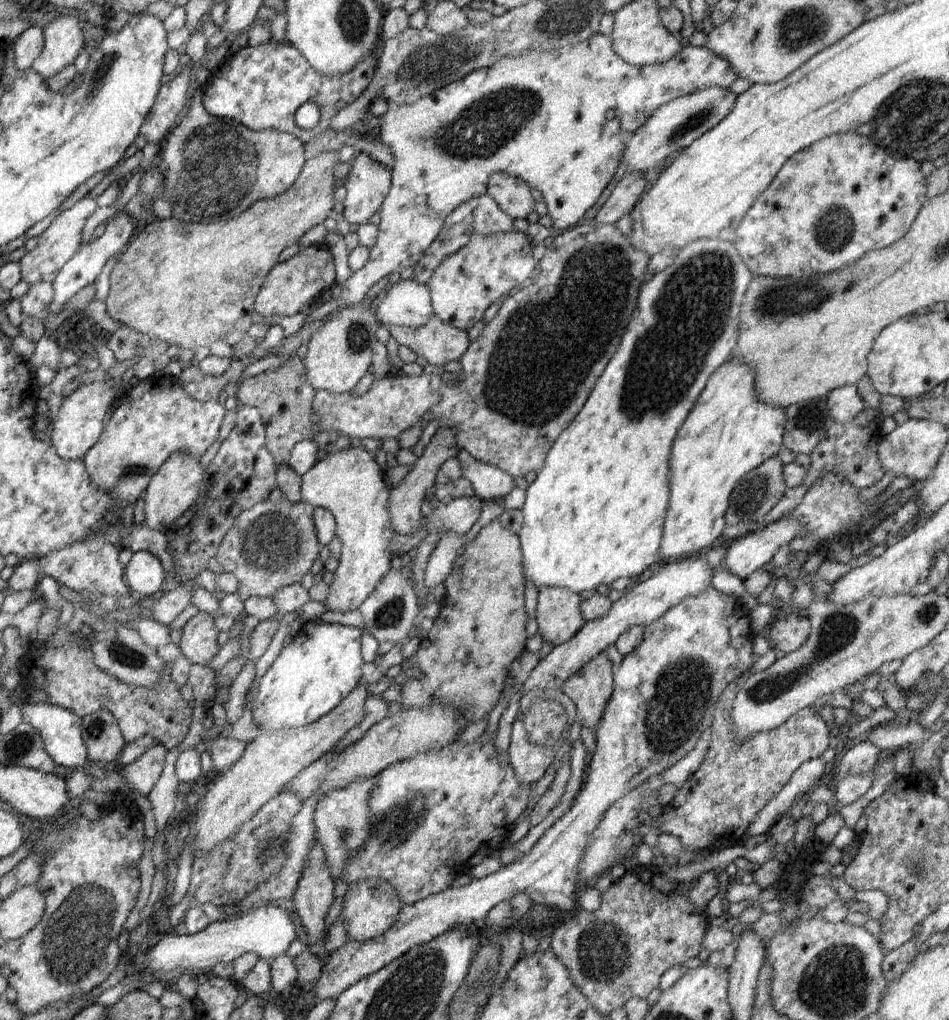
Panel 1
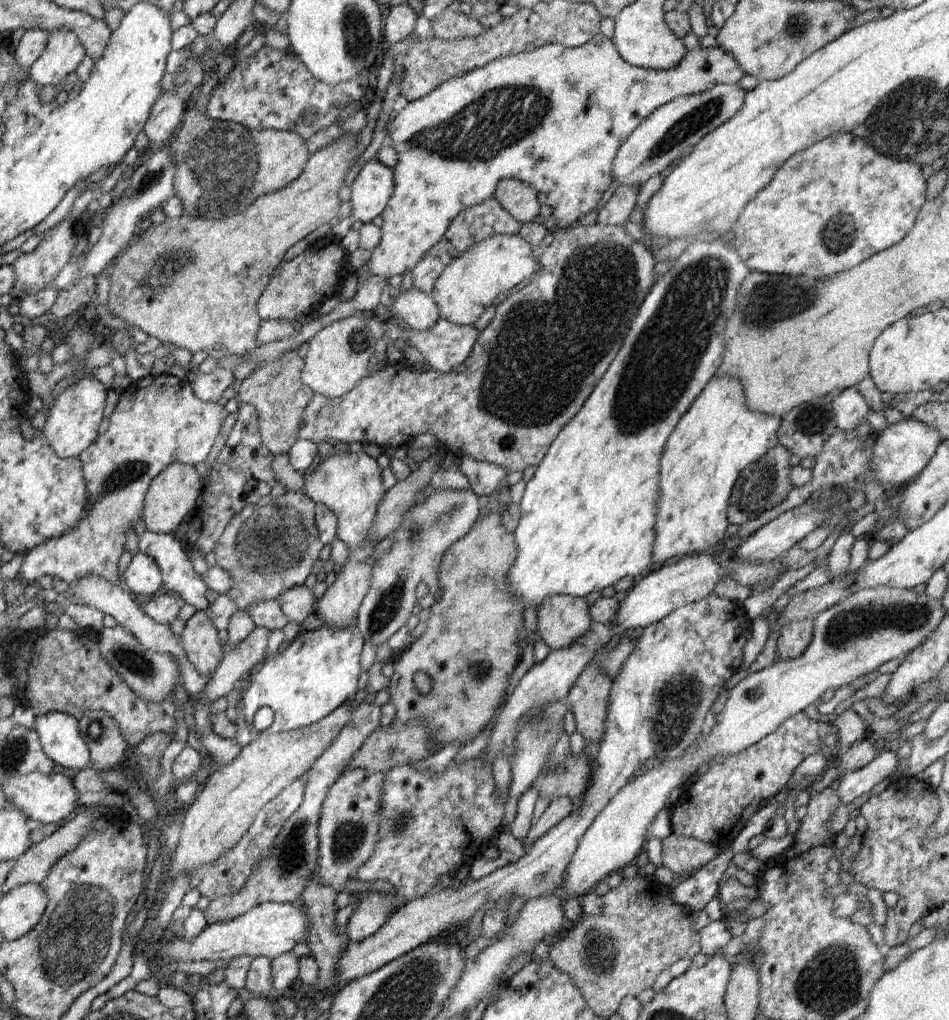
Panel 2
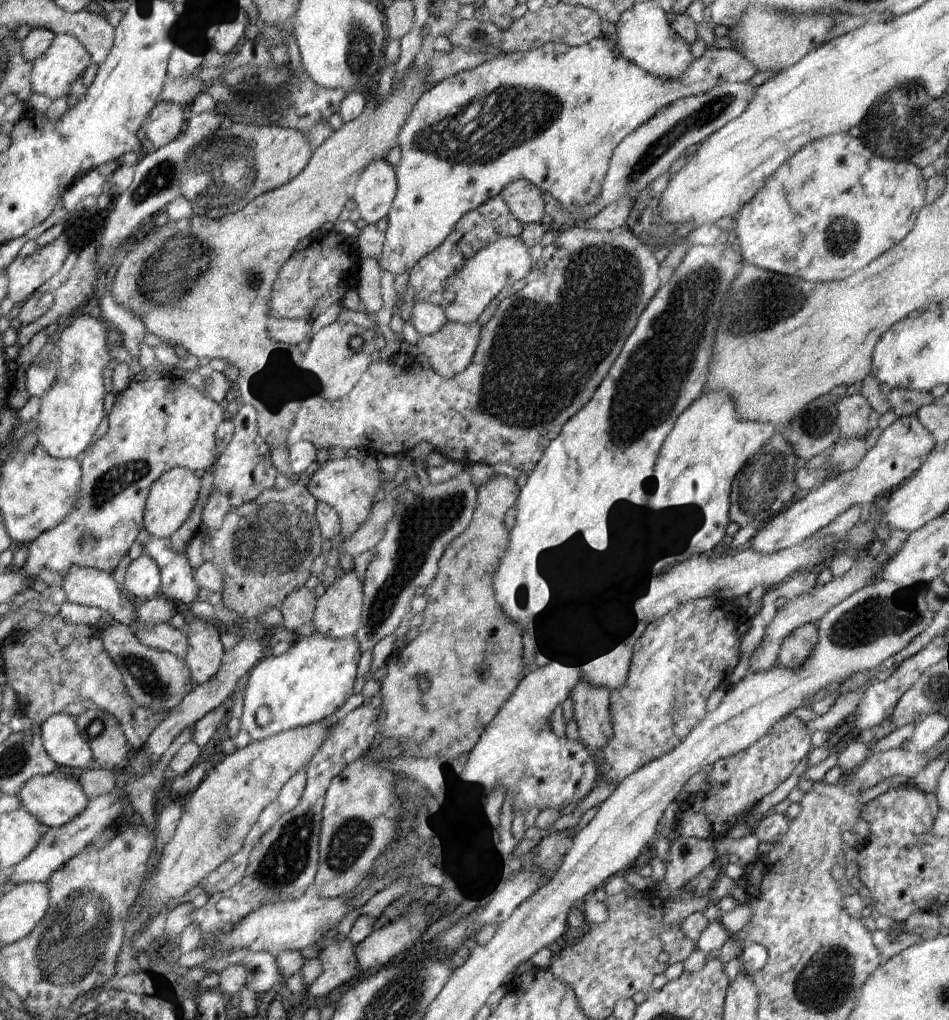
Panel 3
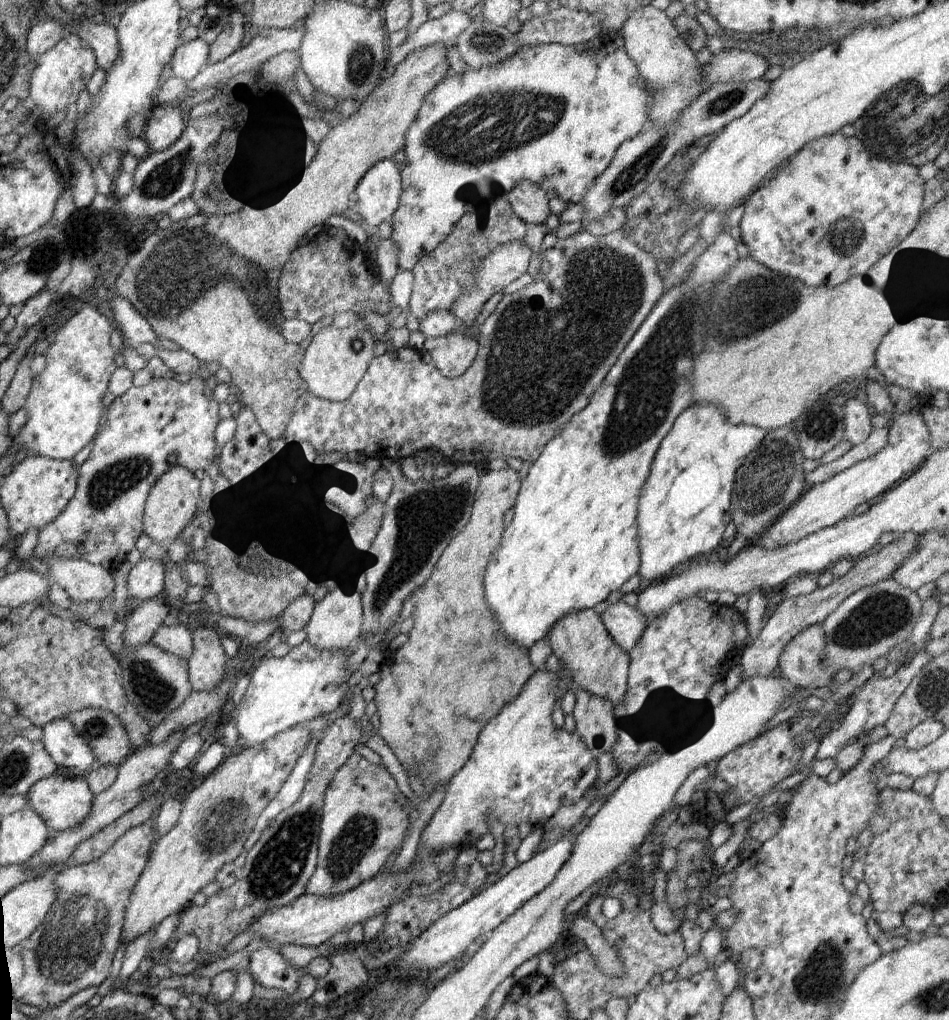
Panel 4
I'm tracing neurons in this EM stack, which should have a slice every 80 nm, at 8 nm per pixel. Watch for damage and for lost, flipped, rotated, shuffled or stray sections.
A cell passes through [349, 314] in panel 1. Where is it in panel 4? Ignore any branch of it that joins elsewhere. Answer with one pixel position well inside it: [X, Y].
[335, 360]

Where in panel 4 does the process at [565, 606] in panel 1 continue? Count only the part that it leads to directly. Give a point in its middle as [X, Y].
[597, 665]

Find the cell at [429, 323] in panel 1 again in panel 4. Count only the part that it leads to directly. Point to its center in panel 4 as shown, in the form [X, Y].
[453, 354]

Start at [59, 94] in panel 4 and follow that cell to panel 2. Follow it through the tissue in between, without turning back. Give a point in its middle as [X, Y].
[63, 54]

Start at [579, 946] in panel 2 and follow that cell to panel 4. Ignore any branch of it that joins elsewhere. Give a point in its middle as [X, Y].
[586, 988]

